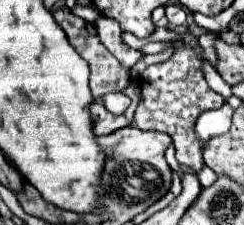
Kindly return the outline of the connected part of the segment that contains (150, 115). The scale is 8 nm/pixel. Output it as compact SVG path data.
M157 26L155 33L159 37L163 37L165 41L171 41L175 53L167 61L157 63L157 65L149 65L141 73L141 81L139 81L141 103L135 109L133 123L141 131L163 131L163 133L167 133L175 143L177 161L181 165L193 167L195 171L201 171L205 167L205 161L201 157L201 141L195 135L195 121L203 111L219 109L225 103L225 99L219 93L215 93L205 81L203 61L207 61L207 59L199 47L197 37L191 33L179 35L175 31L169 31L168 28L161 29L161 27Z

